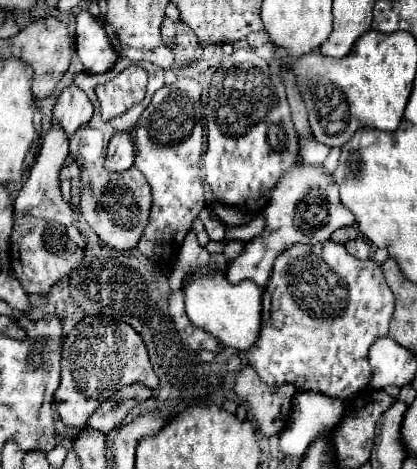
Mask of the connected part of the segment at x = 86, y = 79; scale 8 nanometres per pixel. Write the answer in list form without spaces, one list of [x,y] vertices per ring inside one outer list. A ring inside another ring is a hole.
[[[109,69],[109,71],[107,71],[107,73],[103,73],[103,75],[75,73],[75,75],[73,75],[73,83],[75,83],[79,89],[83,89],[83,91],[87,93],[87,97],[95,103],[95,101],[97,101],[97,97],[95,97],[95,87],[97,87],[99,83],[103,83],[103,79],[111,79],[111,75],[117,75],[117,71],[113,73],[113,71]]]

